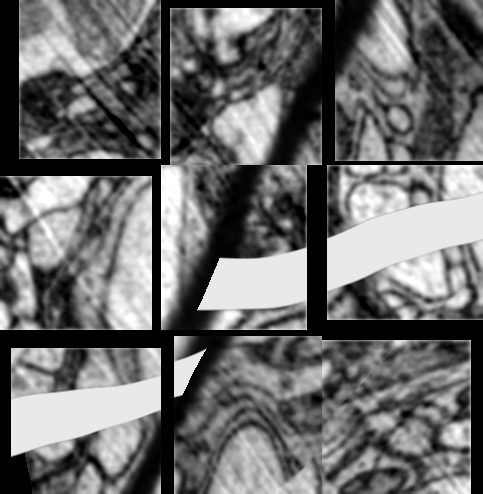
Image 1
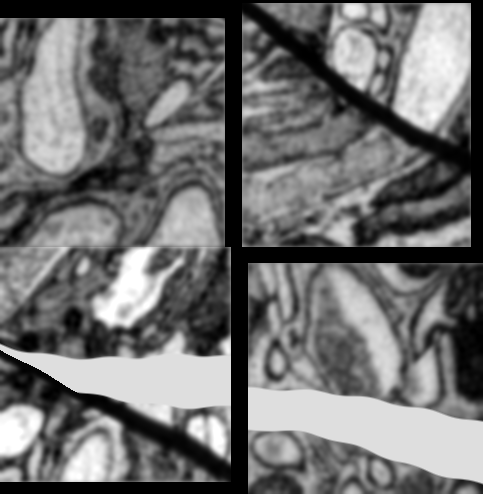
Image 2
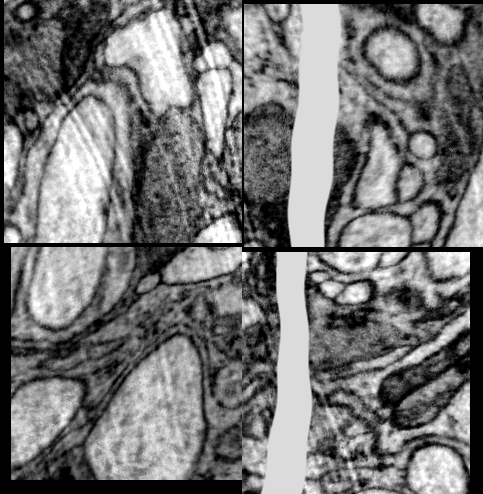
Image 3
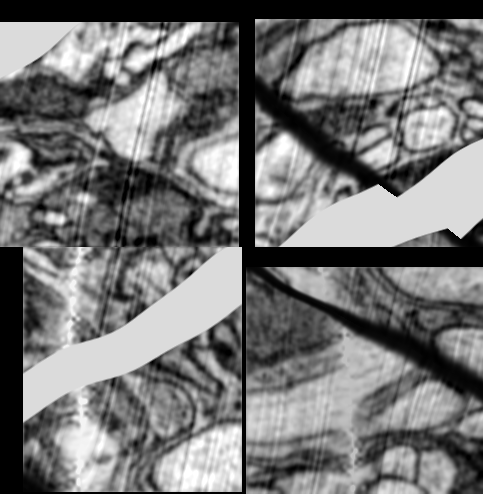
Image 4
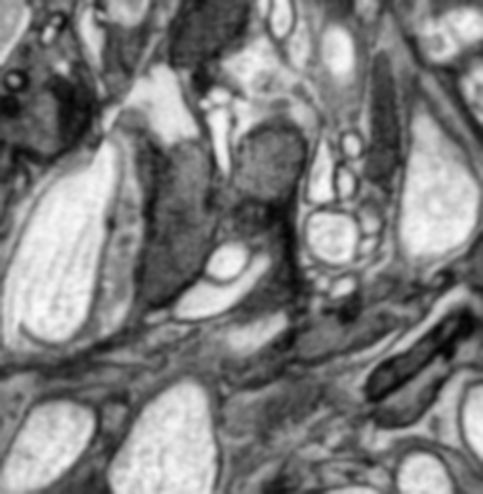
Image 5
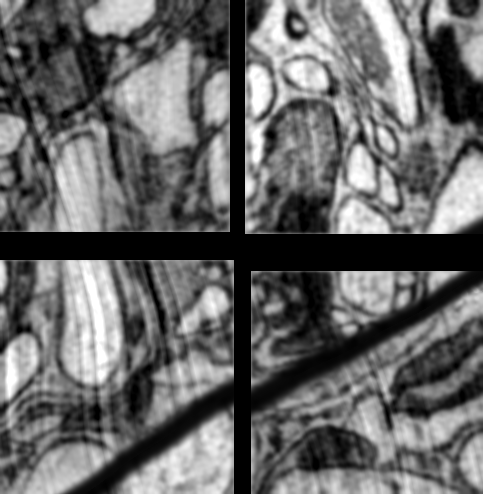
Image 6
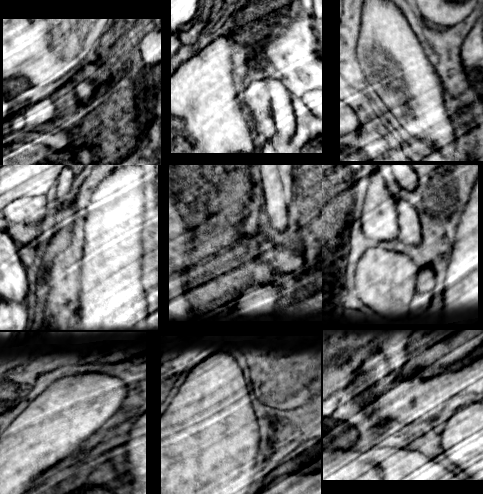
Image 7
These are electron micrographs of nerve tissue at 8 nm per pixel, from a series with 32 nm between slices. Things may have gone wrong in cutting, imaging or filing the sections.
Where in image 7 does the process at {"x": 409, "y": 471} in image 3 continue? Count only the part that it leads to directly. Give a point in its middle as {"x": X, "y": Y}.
{"x": 471, "y": 438}

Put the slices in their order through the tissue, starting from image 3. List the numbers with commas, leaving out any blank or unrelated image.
3, 5, 4, 1, 7, 6, 2

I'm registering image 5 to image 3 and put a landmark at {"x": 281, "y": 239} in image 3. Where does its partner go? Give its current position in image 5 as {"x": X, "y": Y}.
{"x": 288, "y": 237}

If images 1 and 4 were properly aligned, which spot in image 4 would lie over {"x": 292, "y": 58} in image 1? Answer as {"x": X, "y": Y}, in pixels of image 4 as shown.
{"x": 59, "y": 113}

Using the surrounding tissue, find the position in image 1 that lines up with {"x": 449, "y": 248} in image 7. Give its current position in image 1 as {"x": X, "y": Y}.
{"x": 436, "y": 175}

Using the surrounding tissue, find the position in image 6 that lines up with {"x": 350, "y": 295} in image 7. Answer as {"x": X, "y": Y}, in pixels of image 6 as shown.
{"x": 337, "y": 297}

